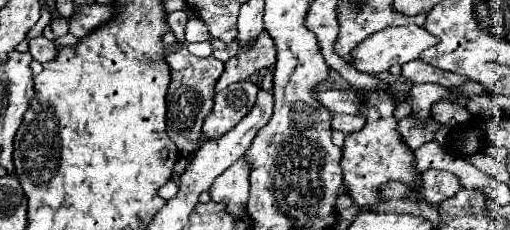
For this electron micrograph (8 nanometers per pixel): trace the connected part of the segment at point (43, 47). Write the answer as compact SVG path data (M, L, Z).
M38 36L38 38L28 40L28 52L38 62L50 62L50 60L56 58L58 50L56 50L56 46L54 46L52 40L48 40L46 36Z

